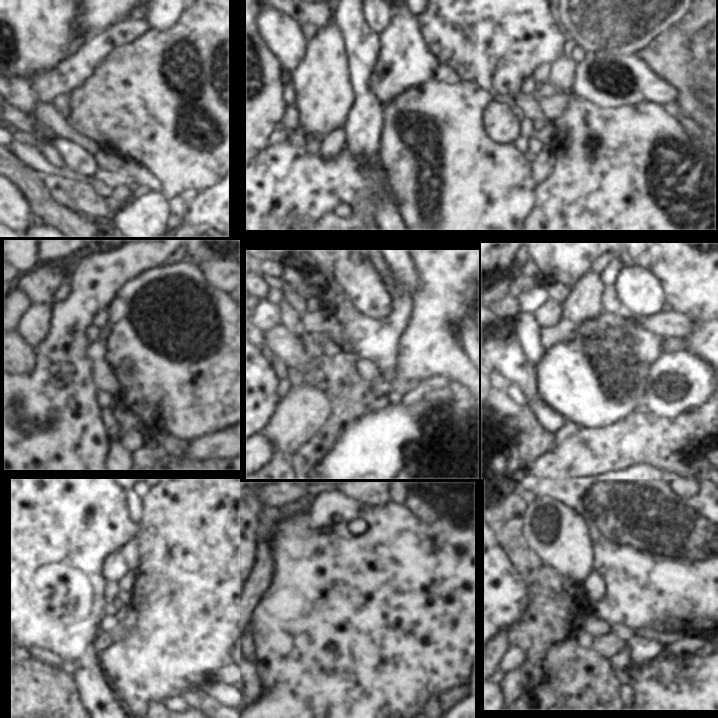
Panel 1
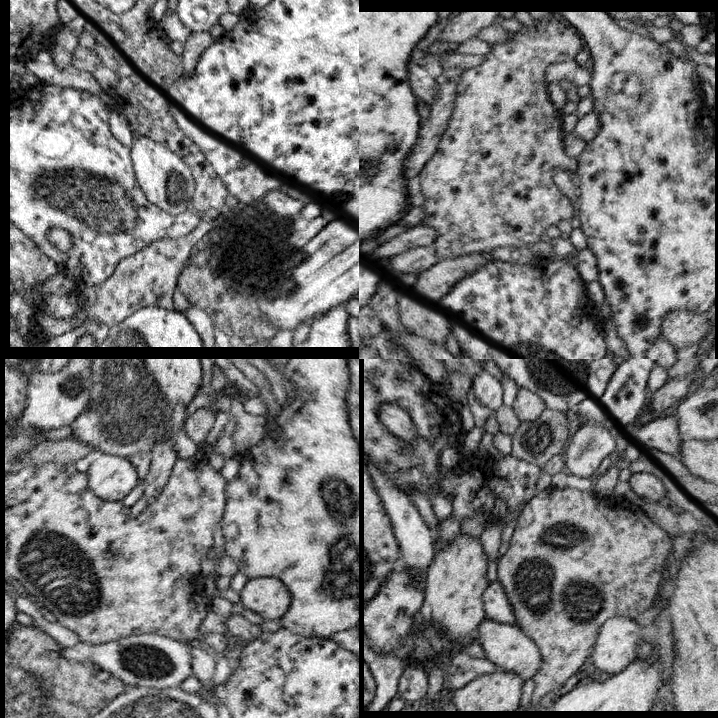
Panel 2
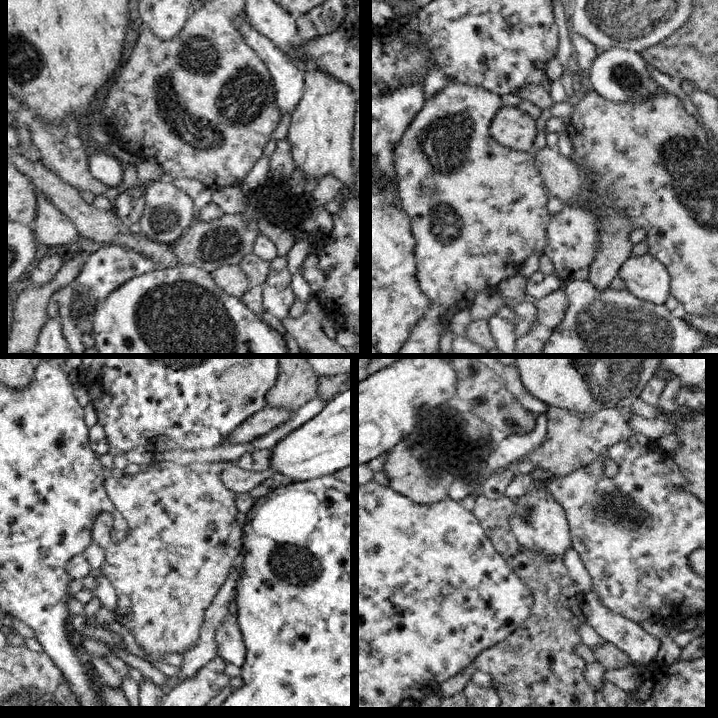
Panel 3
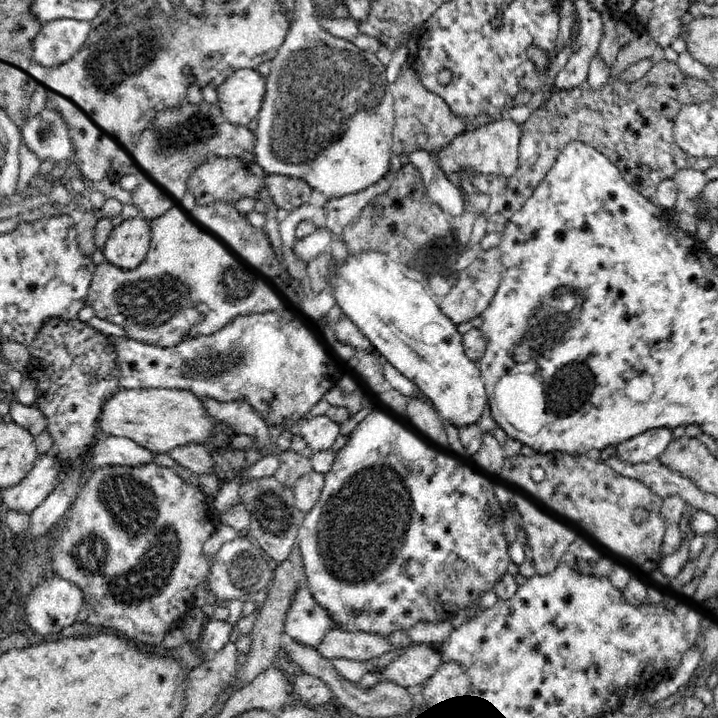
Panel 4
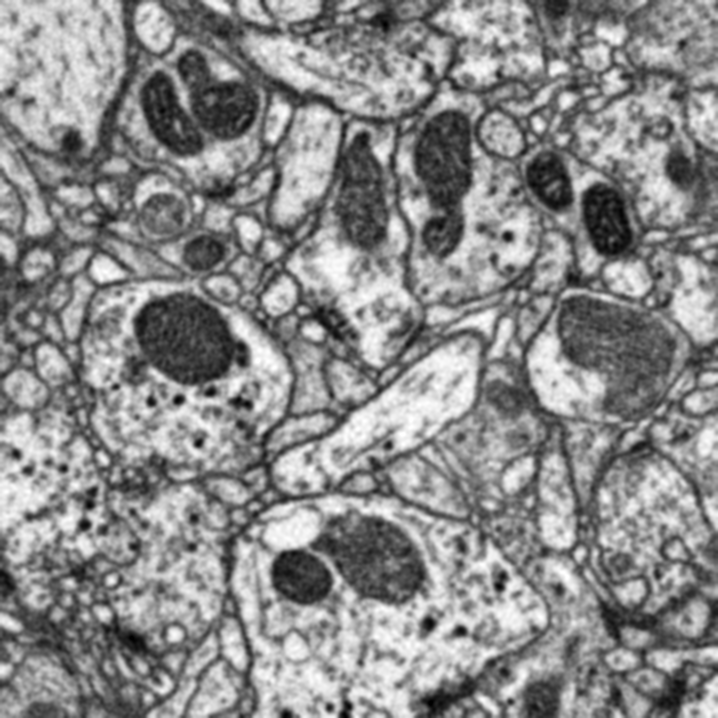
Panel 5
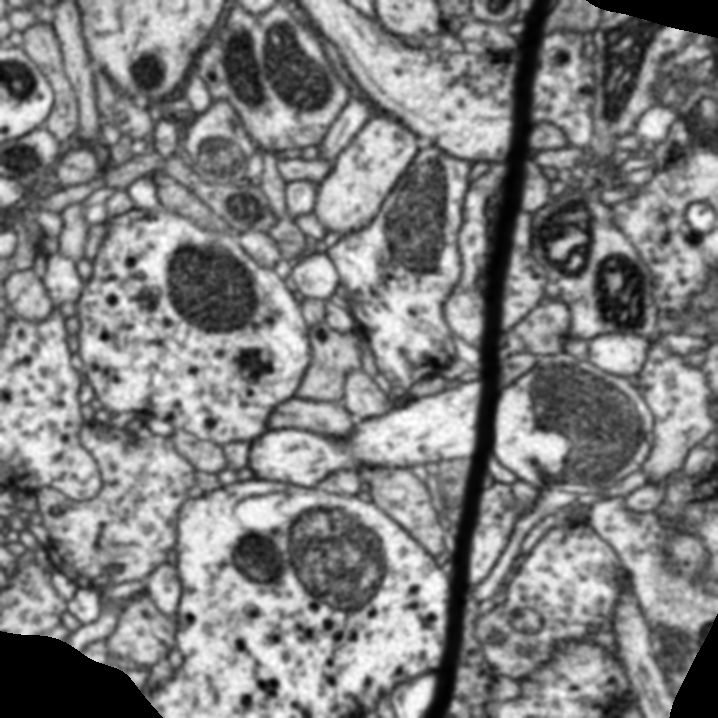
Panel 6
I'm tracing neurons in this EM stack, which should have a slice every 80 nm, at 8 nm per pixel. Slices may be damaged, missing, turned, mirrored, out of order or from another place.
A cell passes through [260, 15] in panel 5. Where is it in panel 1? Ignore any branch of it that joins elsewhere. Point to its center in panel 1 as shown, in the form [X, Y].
[284, 34]

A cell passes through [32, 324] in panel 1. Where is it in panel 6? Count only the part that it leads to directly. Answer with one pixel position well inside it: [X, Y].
[61, 279]

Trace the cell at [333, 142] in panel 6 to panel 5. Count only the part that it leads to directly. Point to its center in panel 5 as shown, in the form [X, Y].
[281, 110]

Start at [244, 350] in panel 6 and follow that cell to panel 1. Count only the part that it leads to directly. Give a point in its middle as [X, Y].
[180, 346]

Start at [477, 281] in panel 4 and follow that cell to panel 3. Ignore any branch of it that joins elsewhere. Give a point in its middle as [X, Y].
[407, 474]

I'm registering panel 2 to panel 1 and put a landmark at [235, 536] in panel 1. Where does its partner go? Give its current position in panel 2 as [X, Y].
[454, 190]

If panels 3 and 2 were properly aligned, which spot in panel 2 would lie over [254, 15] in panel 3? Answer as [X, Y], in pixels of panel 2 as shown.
[534, 654]

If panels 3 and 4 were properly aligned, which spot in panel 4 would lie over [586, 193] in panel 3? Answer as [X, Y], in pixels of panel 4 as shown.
[163, 174]

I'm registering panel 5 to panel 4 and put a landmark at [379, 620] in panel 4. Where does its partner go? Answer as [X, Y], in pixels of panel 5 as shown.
[95, 335]

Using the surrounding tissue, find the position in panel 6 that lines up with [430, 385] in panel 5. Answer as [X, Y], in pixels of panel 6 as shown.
[447, 418]

